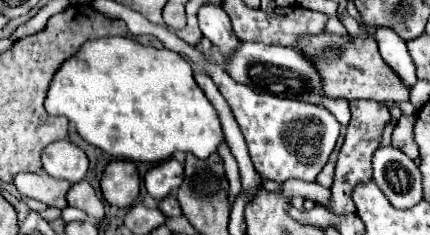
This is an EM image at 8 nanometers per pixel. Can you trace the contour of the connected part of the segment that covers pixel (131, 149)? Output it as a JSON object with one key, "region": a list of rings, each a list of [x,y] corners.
{"region":[[[104,38],[104,40],[92,40],[92,42],[86,42],[72,58],[68,58],[54,74],[52,82],[50,82],[50,88],[48,88],[48,94],[46,94],[46,100],[44,100],[44,106],[50,114],[54,116],[66,116],[70,122],[76,124],[78,128],[78,134],[92,146],[104,150],[106,154],[110,156],[116,156],[116,158],[126,158],[126,160],[134,160],[134,162],[164,162],[166,158],[170,158],[176,150],[182,150],[182,152],[190,152],[194,154],[196,158],[200,160],[206,160],[210,154],[218,152],[218,146],[224,142],[224,134],[222,134],[222,124],[220,124],[220,118],[212,106],[212,102],[206,98],[206,94],[200,90],[200,86],[196,84],[194,76],[192,76],[192,68],[190,64],[176,52],[172,50],[156,50],[156,48],[150,48],[150,46],[142,46],[130,38]]]}

